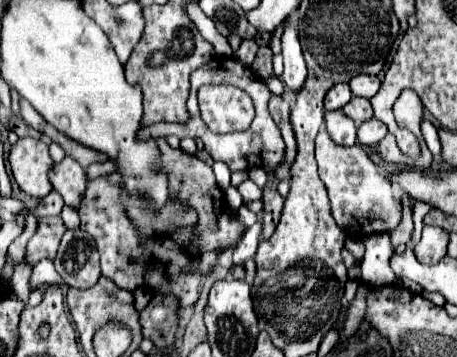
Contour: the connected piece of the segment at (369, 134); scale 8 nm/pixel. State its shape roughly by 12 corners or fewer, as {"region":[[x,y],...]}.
{"region":[[371,118],[357,128],[363,146],[375,146],[387,134],[387,126]]}

